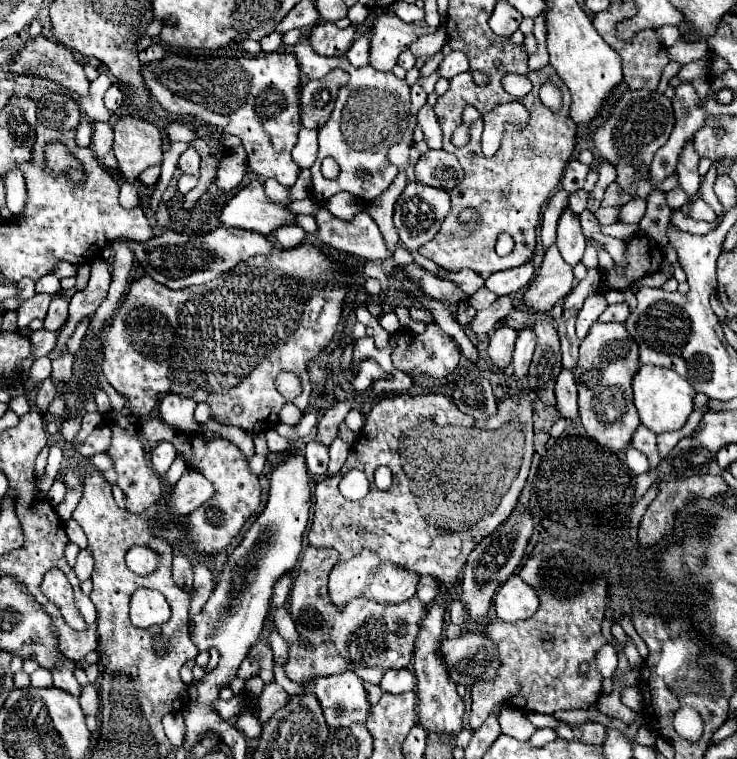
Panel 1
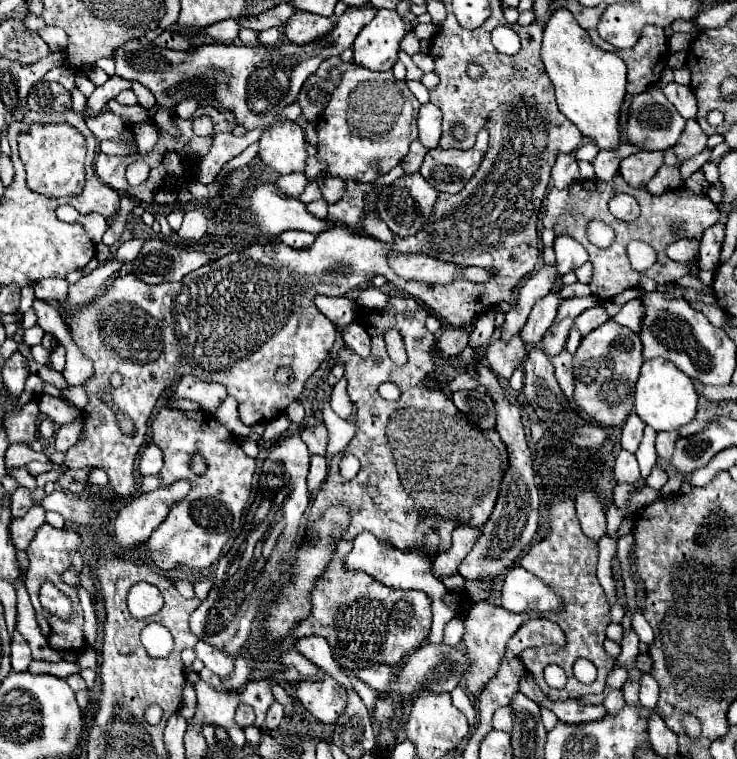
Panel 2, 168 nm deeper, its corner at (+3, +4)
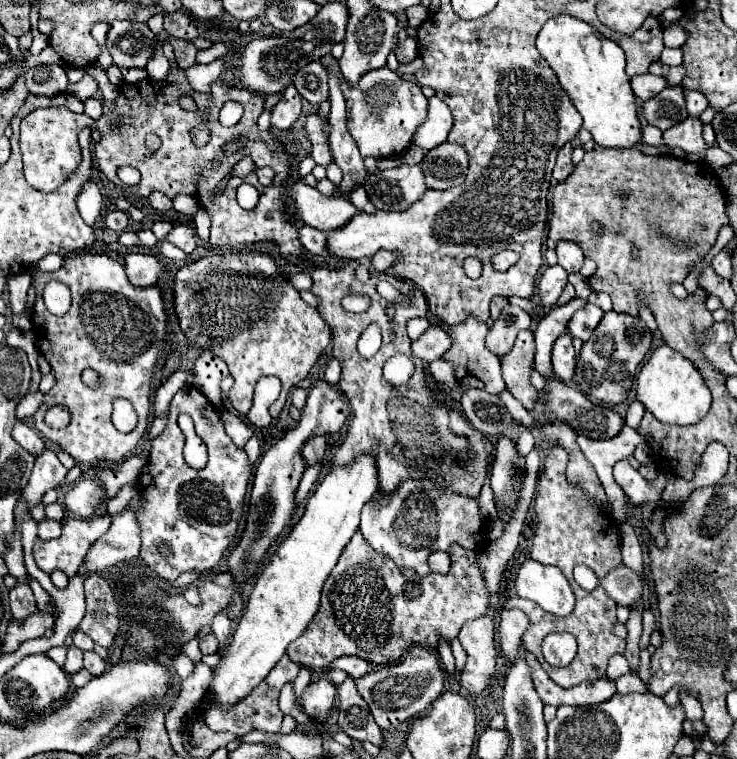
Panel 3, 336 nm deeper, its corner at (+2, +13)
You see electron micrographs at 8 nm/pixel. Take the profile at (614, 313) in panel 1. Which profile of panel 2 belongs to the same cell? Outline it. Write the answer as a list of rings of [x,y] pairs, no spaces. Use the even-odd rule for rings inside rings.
[[[592,307],[592,309],[584,311],[584,313],[580,313],[580,315],[576,317],[574,325],[576,325],[576,329],[580,331],[580,335],[582,335],[582,337],[586,337],[592,329],[600,327],[600,325],[602,325],[602,323],[606,323],[606,321],[608,321],[606,311],[604,311],[602,307]]]

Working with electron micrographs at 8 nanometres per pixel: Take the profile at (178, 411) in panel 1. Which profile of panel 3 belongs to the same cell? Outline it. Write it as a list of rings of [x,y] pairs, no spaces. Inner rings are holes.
[[[207,352],[195,360],[195,366],[191,372],[193,372],[193,386],[201,390],[215,408],[223,408],[221,380],[229,376],[227,364],[217,356],[213,356],[211,352]]]

